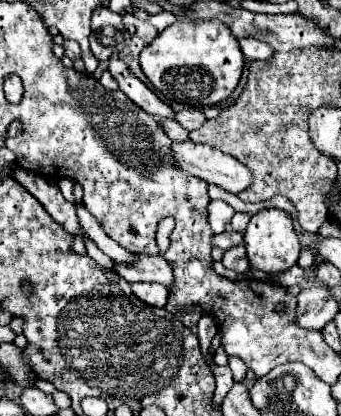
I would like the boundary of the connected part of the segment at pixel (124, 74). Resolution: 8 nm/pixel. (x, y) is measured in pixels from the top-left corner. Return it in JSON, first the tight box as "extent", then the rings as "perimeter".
{"extent":[108,57,176,119],"perimeter":[[[118,57],[110,59],[108,71],[118,81],[120,91],[128,99],[132,99],[138,107],[142,107],[146,113],[150,113],[152,117],[170,117],[170,119],[174,119],[174,115],[176,115],[174,109],[170,105],[166,105],[164,101],[160,101],[158,95],[152,93],[140,79],[136,79]]]}

